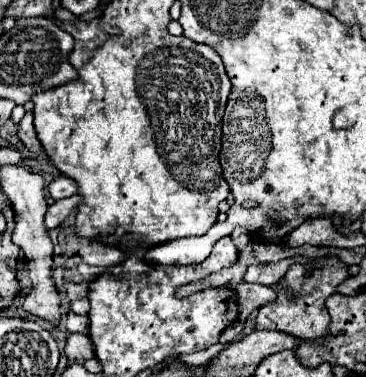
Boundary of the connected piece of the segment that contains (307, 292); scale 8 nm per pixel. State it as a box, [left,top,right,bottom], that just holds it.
[256,258,348,342]

